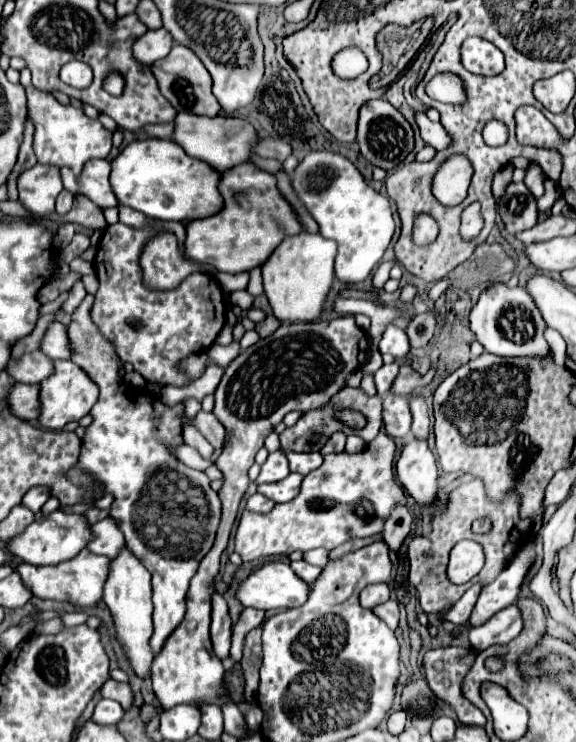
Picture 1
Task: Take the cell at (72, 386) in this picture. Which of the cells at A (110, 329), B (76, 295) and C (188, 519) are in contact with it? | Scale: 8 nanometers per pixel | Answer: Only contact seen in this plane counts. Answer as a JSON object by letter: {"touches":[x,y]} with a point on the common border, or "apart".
{"A":"apart","B":"apart","C":{"touches":[91,379]}}

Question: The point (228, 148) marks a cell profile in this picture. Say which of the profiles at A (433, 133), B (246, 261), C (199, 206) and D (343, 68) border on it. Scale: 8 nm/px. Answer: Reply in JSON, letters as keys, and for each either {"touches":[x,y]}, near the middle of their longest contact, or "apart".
{"A":"apart","B":{"touches":[234,165]},"C":{"touches":[194,157]},"D":"apart"}

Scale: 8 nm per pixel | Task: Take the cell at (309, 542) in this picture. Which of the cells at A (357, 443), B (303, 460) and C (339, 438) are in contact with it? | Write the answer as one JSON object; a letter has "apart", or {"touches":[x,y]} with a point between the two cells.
{"A":{"touches":[357,452]},"B":{"touches":[317,468]},"C":{"touches":[333,452]}}

